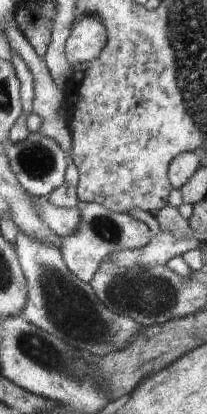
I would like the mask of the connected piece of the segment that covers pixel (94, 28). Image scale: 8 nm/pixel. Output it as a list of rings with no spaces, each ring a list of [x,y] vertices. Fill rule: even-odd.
[[[98,16],[81,17],[74,26],[66,41],[64,54],[68,66],[74,68],[77,64],[92,62],[104,50],[107,41],[107,31]]]

